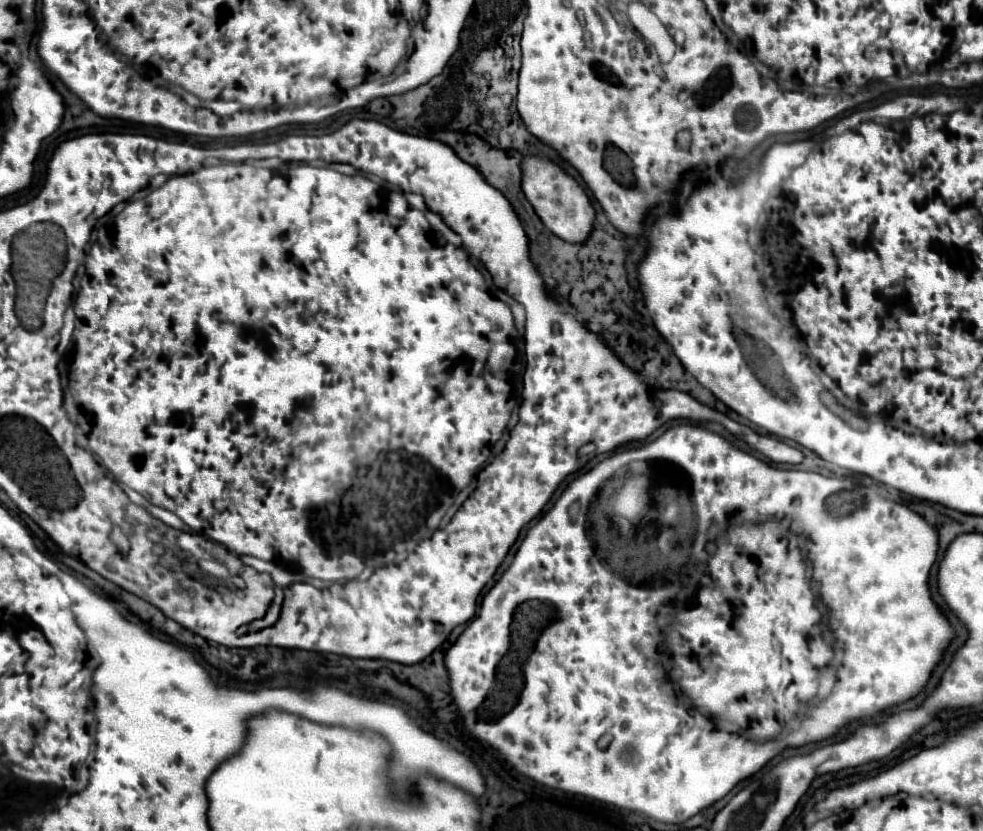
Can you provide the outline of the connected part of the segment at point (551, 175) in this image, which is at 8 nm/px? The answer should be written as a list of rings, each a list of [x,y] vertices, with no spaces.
[[[524,156],[522,170],[524,170],[522,190],[524,190],[526,198],[532,202],[536,214],[542,218],[544,226],[550,232],[554,232],[556,236],[560,236],[562,240],[584,242],[592,232],[594,210],[592,210],[592,204],[590,204],[586,192],[582,190],[582,186],[572,176],[568,176],[558,164],[546,160],[546,158]]]

